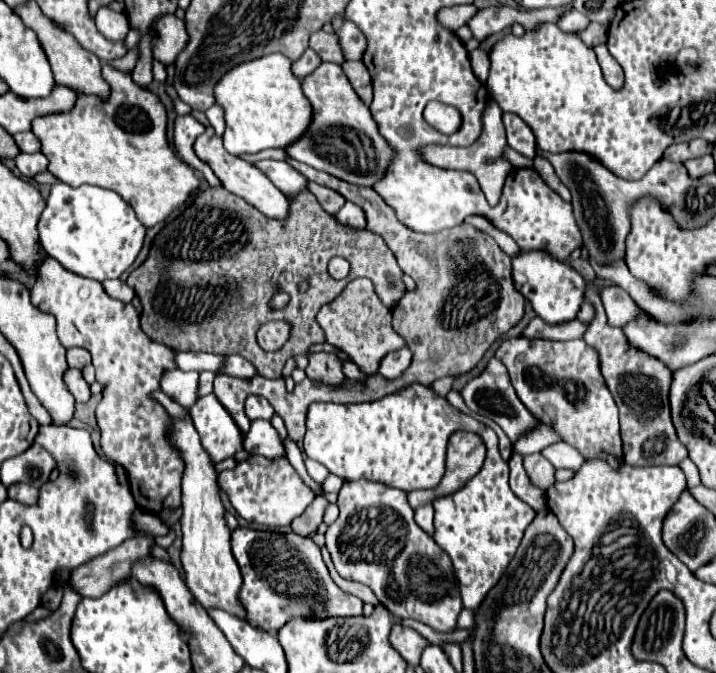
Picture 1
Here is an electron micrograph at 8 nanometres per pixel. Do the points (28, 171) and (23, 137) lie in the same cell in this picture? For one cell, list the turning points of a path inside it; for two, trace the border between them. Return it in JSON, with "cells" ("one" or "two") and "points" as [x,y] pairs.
{"cells":"two","points":[[20,153],[33,154],[40,151]]}

